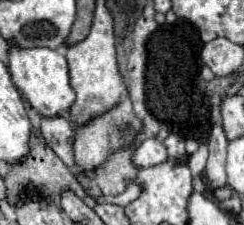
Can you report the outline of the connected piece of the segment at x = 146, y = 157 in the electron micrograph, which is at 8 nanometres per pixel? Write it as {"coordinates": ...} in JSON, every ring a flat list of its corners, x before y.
{"coordinates":[[157,137,143,141,133,153,133,161,137,167,153,167,153,165,167,161,167,157,169,157,167,149,165,149,163,141]]}

